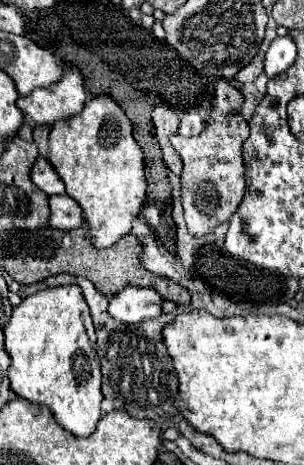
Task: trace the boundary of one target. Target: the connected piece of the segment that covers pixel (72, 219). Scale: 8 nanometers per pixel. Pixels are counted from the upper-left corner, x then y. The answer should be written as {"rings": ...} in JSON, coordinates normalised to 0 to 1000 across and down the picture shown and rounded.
{"rings":[[[168,422],[168,473],[161,482],[194,495],[240,495],[280,486],[280,460],[266,456],[266,443],[240,434],[234,422]]]}

